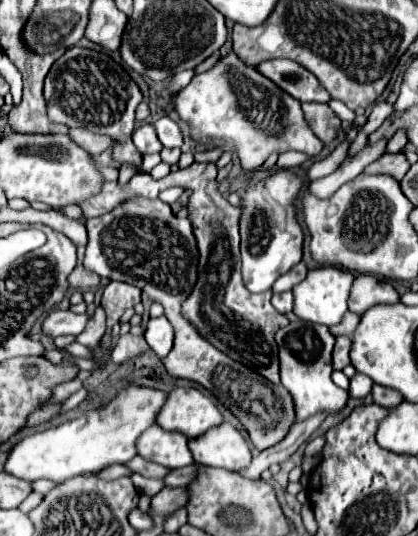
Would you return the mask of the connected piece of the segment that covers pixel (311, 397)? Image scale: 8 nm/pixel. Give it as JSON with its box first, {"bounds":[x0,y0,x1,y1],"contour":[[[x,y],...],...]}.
{"bounds":[275,320,349,422],"contour":[[[295,320],[289,322],[285,328],[277,330],[275,342],[279,346],[279,364],[281,364],[281,384],[293,394],[297,422],[325,410],[327,414],[339,412],[345,404],[349,394],[333,384],[331,380],[331,350],[335,338],[331,336],[327,326]]]}

